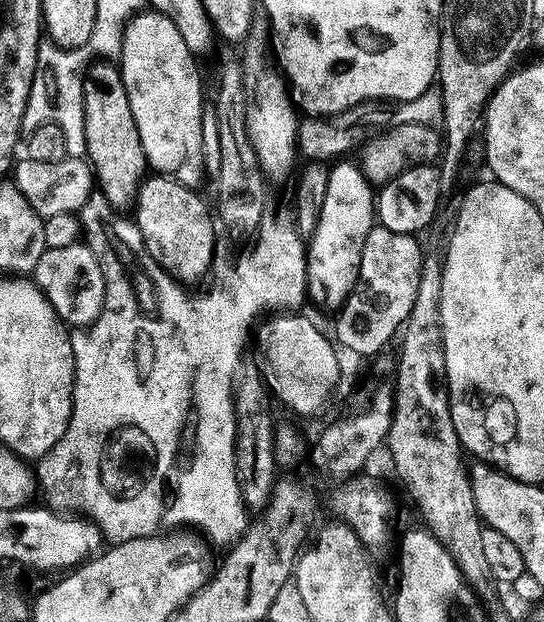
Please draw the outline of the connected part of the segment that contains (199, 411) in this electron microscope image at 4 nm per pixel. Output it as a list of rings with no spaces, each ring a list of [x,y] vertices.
[[[93,192],[87,200],[87,204],[79,211],[80,225],[83,231],[85,242],[90,246],[94,252],[99,256],[101,262],[101,270],[105,274],[105,302],[103,303],[103,309],[101,314],[95,320],[95,323],[90,325],[82,334],[75,334],[71,336],[71,349],[75,355],[75,381],[73,382],[73,394],[71,395],[71,417],[69,418],[69,426],[65,430],[65,434],[57,442],[57,446],[53,448],[51,452],[48,452],[42,460],[38,461],[37,464],[37,484],[41,489],[41,496],[44,496],[46,507],[54,510],[60,514],[82,514],[84,517],[90,518],[102,529],[102,534],[108,541],[114,542],[115,544],[124,544],[130,540],[141,540],[146,536],[154,536],[156,534],[166,533],[166,528],[179,528],[182,524],[192,524],[193,527],[203,530],[208,538],[208,541],[213,540],[217,544],[227,544],[226,546],[234,545],[246,531],[249,523],[249,514],[245,501],[243,499],[242,481],[239,473],[239,465],[237,463],[237,450],[236,450],[236,412],[235,412],[235,393],[237,380],[236,377],[231,377],[235,371],[239,368],[239,355],[243,352],[243,344],[248,343],[249,336],[243,333],[243,320],[247,320],[247,316],[244,315],[245,310],[243,306],[235,308],[235,296],[231,292],[227,292],[229,283],[232,282],[235,274],[235,258],[231,254],[230,250],[223,248],[223,246],[216,247],[215,250],[215,261],[212,264],[211,276],[215,278],[215,282],[211,290],[201,296],[195,294],[192,297],[186,292],[184,285],[180,281],[176,280],[175,277],[169,275],[165,269],[155,261],[155,259],[147,253],[147,247],[143,244],[143,235],[139,229],[138,224],[135,223],[134,219],[130,215],[124,214],[122,211],[116,210],[104,198],[100,192]]]

